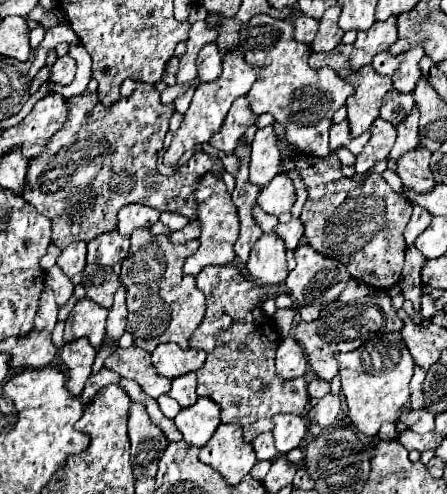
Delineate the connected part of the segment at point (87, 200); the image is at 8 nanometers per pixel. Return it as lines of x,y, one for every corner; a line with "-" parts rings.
137,82
137,90
129,98
121,98
113,106
103,106
97,100
95,92
83,92
81,96
69,98
69,118
61,132
57,132
49,146
33,160
29,160
27,182
23,190
25,202
35,206
43,216
51,220
51,242
57,248
67,248
71,242
83,240
89,242
101,232
111,232
117,226
117,212
133,202
151,206
159,212
171,210
190,218
196,211
193,191
197,188
199,178
203,174
213,172
217,176
223,174
223,164
217,156
207,152
197,152
191,156
177,174
163,176
157,170
157,154
161,152
165,136
168,132
170,118
175,112
174,103
163,104
159,100
159,92
153,84

